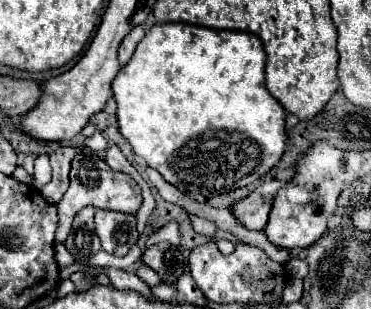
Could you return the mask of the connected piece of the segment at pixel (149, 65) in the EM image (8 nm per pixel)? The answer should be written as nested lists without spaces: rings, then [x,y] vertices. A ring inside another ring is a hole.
[[[155,24],[151,30],[145,34],[145,38],[139,42],[131,64],[121,68],[113,82],[113,94],[117,102],[117,124],[123,134],[123,138],[129,140],[133,146],[133,152],[147,162],[147,166],[159,170],[159,174],[173,186],[177,186],[183,192],[189,194],[201,194],[201,196],[221,196],[227,192],[233,192],[237,188],[249,186],[263,178],[273,166],[279,164],[281,156],[285,154],[285,144],[287,144],[287,130],[285,130],[285,108],[269,94],[265,88],[265,62],[267,54],[263,48],[263,42],[259,36],[249,34],[249,32],[235,32],[235,30],[213,30],[213,28],[201,28],[195,24]]]

